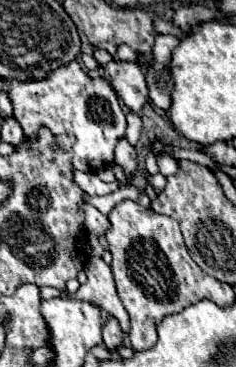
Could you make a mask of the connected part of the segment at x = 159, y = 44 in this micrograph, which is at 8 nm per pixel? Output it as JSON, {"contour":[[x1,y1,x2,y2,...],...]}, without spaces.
{"contour":[[159,35,155,45,153,45,153,59,157,63,163,63,163,65,169,65,171,61,171,53,173,49,179,45,179,39,173,37,173,35]]}

